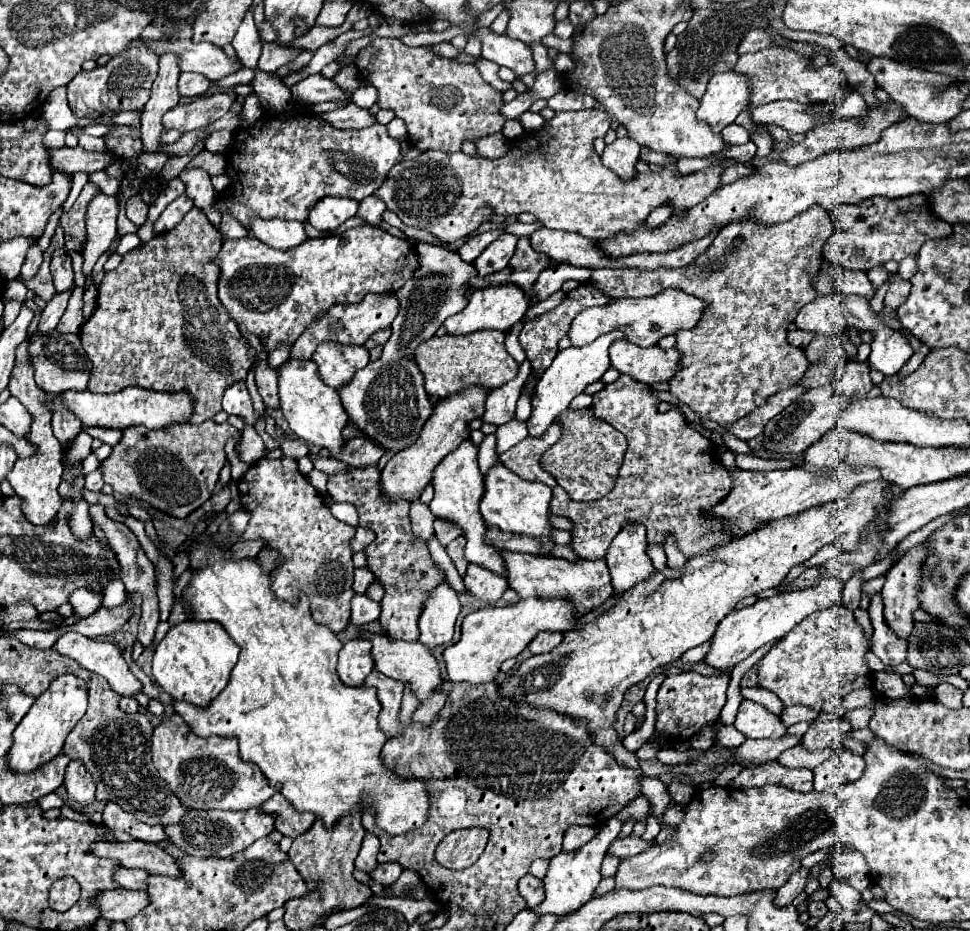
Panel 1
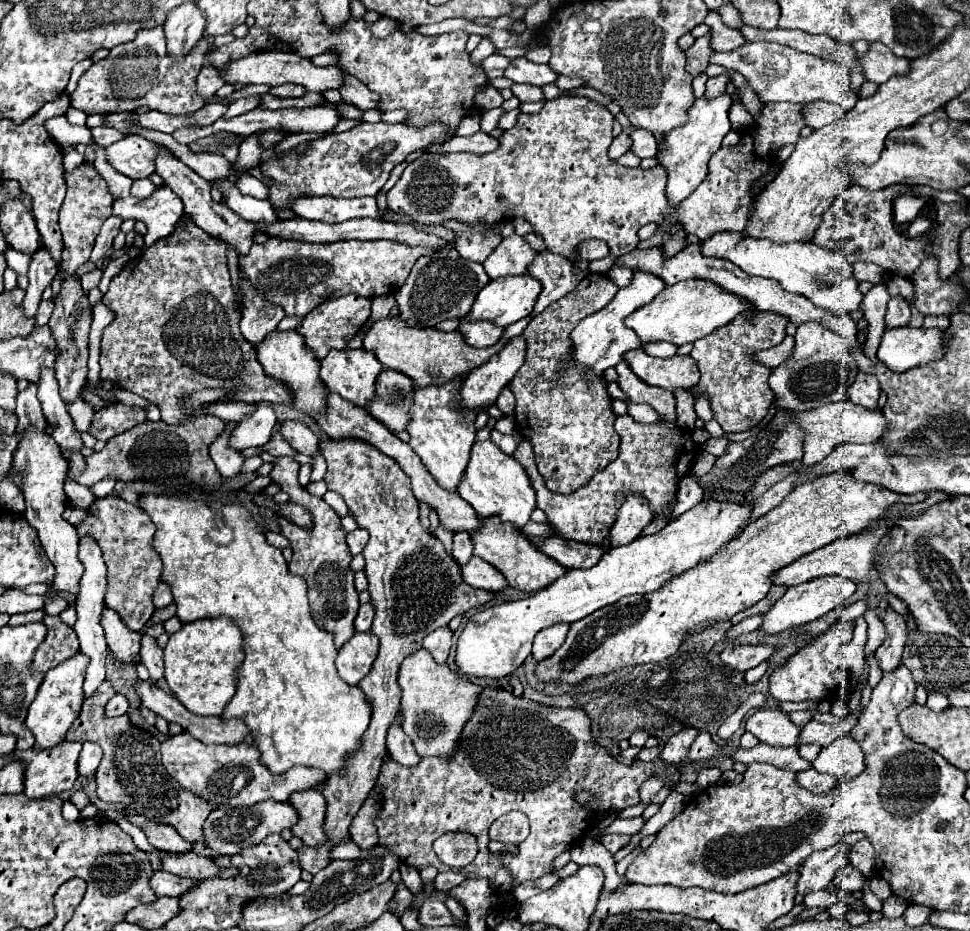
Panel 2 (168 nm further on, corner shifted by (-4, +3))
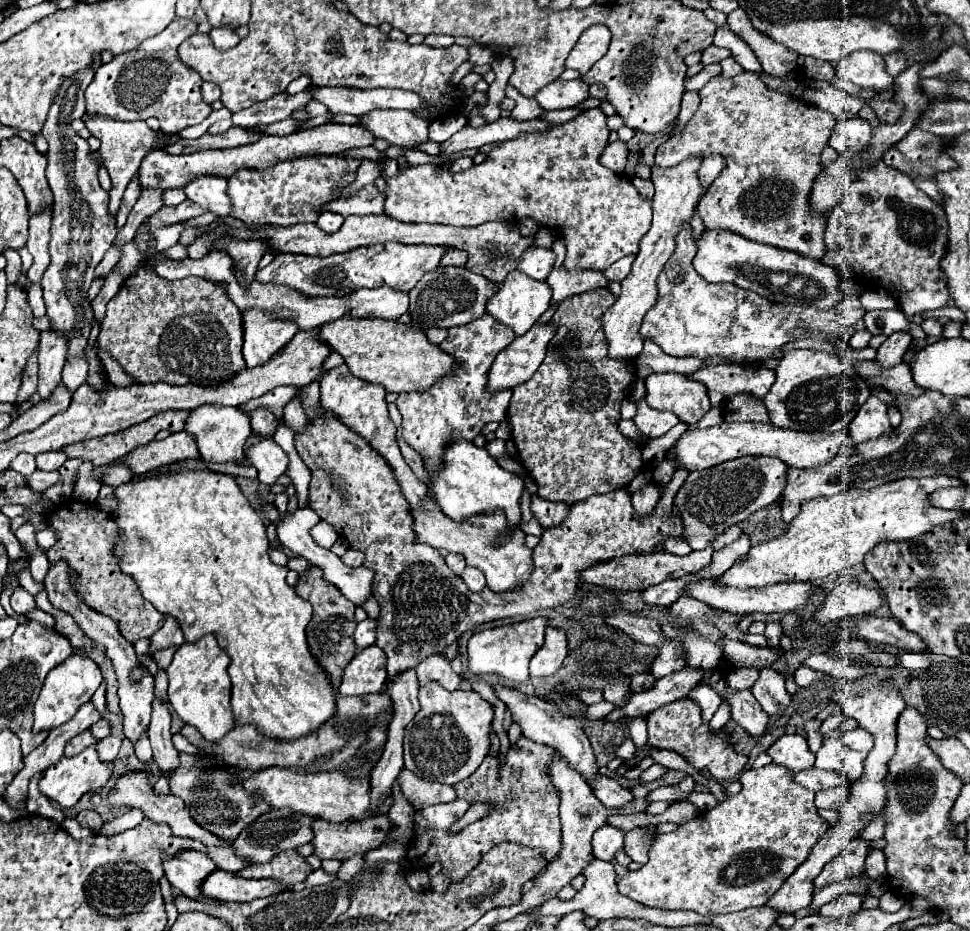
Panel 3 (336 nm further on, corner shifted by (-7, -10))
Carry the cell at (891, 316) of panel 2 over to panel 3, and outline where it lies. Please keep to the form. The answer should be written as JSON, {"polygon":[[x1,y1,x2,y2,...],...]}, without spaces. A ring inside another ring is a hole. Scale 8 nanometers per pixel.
{"polygon":[[906,332,892,333,878,349,876,361,880,361,880,365,898,365,910,347,910,341,912,337]]}

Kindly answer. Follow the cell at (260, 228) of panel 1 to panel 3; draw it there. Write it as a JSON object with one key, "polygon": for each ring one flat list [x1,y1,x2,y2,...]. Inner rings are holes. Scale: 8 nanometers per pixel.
{"polygon":[[204,175,198,177,196,181,190,181,184,187,186,199,192,203,198,203,200,207,226,217,230,215,230,199,226,195,226,179,224,177,216,177,216,175]]}

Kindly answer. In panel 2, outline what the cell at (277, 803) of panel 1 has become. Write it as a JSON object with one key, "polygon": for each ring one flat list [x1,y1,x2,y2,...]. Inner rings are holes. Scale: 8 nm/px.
{"polygon":[[319,790,293,792,289,802,299,812,299,822,291,828,293,836,301,838,307,846,319,846,325,842,323,818,325,818,325,798]]}

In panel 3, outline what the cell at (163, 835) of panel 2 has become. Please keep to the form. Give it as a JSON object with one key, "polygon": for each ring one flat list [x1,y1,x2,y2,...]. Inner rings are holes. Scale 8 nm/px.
{"polygon":[[184,851,172,859,166,859,164,869,170,885,180,889,186,897,196,897,200,901,208,901,210,905,216,903,216,899,202,897,200,893,200,885,204,883,204,879,218,869,208,855,200,851]]}

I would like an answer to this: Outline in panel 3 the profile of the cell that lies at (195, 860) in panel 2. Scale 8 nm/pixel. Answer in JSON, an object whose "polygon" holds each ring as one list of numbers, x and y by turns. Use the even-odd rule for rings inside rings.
{"polygon":[[214,871,208,875,208,881,202,883,202,891,206,897,214,897,220,901,254,901,260,897,270,897,278,895,284,891,280,881,276,879,242,879,236,873,228,871]]}

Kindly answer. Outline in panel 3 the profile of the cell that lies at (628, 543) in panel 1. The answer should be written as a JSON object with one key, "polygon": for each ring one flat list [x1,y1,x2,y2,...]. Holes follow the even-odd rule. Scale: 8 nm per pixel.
{"polygon":[[648,483,648,485,644,485,644,489,632,493,632,507,640,515,642,513,648,515,648,513,654,511,658,499,660,499,660,485,658,483]]}

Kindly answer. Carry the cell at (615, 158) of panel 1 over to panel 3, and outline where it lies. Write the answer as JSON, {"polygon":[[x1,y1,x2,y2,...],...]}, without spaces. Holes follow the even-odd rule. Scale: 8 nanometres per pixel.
{"polygon":[[614,141,614,143,608,143,600,155,600,163,604,167,608,167,610,171,614,173,624,173,624,167,626,167,626,161,628,161,628,149,626,149,626,143,622,141]]}

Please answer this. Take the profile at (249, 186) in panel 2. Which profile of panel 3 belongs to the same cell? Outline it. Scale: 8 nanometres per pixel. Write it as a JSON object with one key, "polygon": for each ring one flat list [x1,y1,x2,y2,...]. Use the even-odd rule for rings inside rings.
{"polygon":[[326,211,326,213,320,213,316,225,326,231,326,233,334,233,340,229,340,225,344,223,344,217,338,215,338,213,332,213,332,211]]}

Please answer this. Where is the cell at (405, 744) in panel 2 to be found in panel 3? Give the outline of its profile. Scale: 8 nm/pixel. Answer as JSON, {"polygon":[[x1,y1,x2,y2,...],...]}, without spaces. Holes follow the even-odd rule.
{"polygon":[[402,769,400,771,400,785,402,793,408,801,412,801,414,809,424,809,428,805,436,803,450,803,456,801,456,791,450,785,440,785,440,783,430,783,418,779,412,771]]}

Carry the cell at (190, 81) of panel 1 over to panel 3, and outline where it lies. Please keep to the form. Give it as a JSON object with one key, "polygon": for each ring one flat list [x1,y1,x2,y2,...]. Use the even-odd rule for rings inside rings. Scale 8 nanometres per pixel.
{"polygon":[[204,83,202,85,202,97,206,103,214,103,216,99,220,99,220,87,216,83]]}

